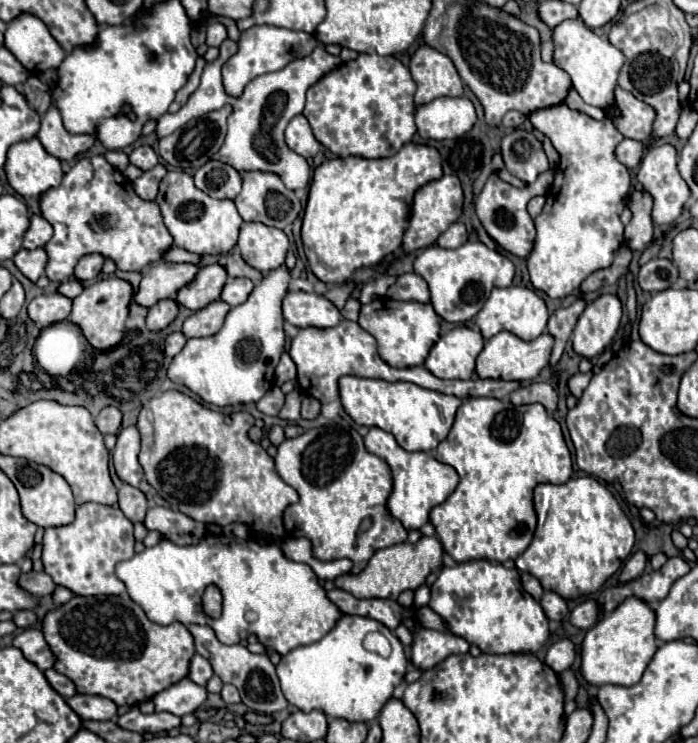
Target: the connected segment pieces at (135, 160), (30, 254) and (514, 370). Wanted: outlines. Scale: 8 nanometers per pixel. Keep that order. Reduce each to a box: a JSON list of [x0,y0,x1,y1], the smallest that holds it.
[[129,145,159,171],[13,249,47,281],[477,331,553,381]]

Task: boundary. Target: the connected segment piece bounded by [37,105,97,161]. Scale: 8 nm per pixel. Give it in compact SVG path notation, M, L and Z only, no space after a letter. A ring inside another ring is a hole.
M51 105L49 111L41 119L41 129L37 133L37 139L43 143L45 151L57 159L71 161L75 155L85 153L95 143L95 133L87 135L73 135L65 129L61 111Z

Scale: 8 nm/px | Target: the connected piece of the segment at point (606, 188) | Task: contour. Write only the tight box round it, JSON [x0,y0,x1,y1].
[527,103,629,299]

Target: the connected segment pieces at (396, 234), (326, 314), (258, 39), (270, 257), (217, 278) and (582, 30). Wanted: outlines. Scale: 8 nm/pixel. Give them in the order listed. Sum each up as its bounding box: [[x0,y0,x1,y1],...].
[[301,143,441,285],[283,291,341,327],[223,25,319,95],[237,223,289,273],[175,265,227,311],[553,17,625,109]]

